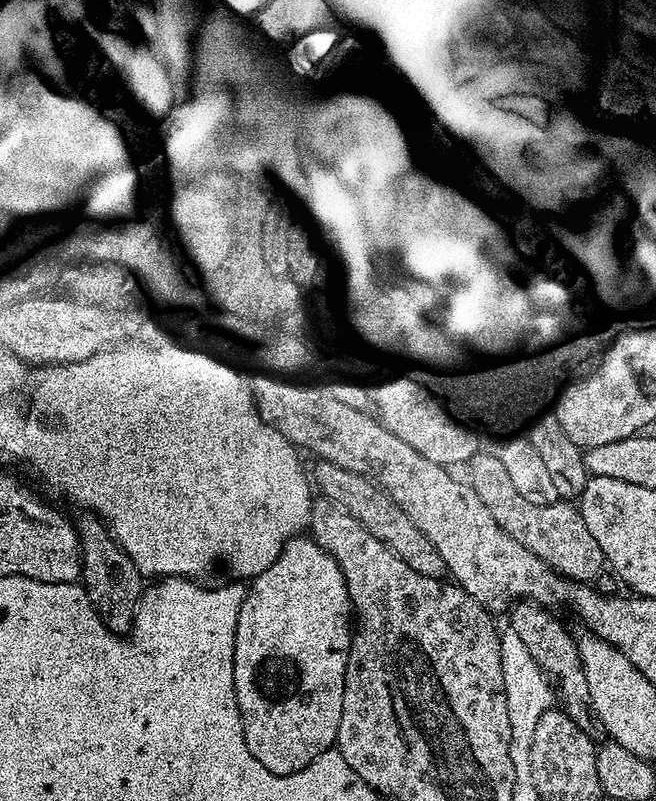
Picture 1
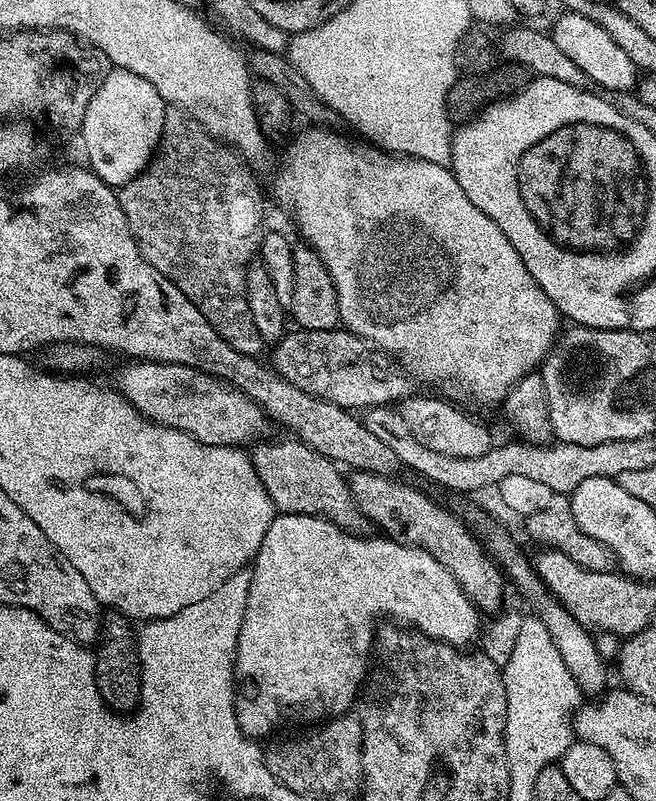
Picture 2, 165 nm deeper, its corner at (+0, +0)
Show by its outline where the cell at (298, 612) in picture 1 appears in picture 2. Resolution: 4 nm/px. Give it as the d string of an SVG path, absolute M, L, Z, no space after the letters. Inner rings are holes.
M289 512L278 514L270 522L270 530L266 530L266 538L262 538L262 546L256 552L256 559L252 561L250 567L252 569L252 581L250 582L250 594L246 598L246 614L242 618L242 630L238 630L238 646L236 647L236 717L238 718L238 726L244 732L244 735L249 738L261 738L260 736L268 736L276 727L279 726L283 720L316 720L315 722L327 722L337 716L345 715L349 711L348 708L357 703L360 689L370 671L370 657L374 652L374 641L376 639L376 633L378 631L378 625L381 622L395 622L400 626L407 626L409 629L415 630L420 633L421 636L429 636L435 640L441 640L447 644L453 644L455 648L461 650L467 649L469 646L481 639L482 636L482 624L480 628L480 619L482 619L482 613L471 597L464 592L462 586L458 584L457 579L454 578L454 574L450 574L450 570L446 570L446 566L442 566L442 562L437 562L434 558L430 558L430 554L426 554L426 550L421 548L415 548L409 544L399 544L396 540L390 540L383 534L375 534L376 536L369 535L365 538L363 535L346 532L344 529L338 527L334 522L330 522L326 518L321 516L307 516L306 514L290 514Z

